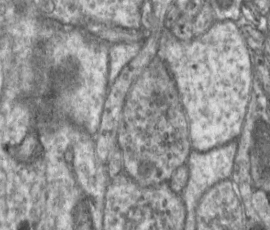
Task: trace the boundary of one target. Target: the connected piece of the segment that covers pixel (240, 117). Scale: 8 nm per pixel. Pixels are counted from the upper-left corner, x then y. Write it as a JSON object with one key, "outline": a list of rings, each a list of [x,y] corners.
{"outline":[[[215,21],[205,33],[190,41],[178,40],[165,28],[157,56],[166,64],[177,87],[188,118],[191,148],[207,152],[237,140],[250,100],[253,66],[251,51],[236,22]]]}

